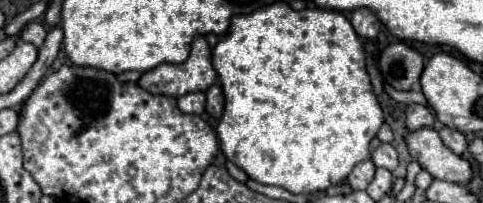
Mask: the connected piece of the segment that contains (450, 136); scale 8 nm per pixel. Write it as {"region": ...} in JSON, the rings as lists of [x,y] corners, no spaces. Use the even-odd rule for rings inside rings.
{"region":[[[443,127],[443,129],[439,131],[439,135],[441,135],[443,143],[445,143],[453,153],[457,153],[457,155],[465,153],[467,141],[465,141],[465,135],[463,135],[463,133],[459,133],[457,129],[451,129],[451,127]]]}

